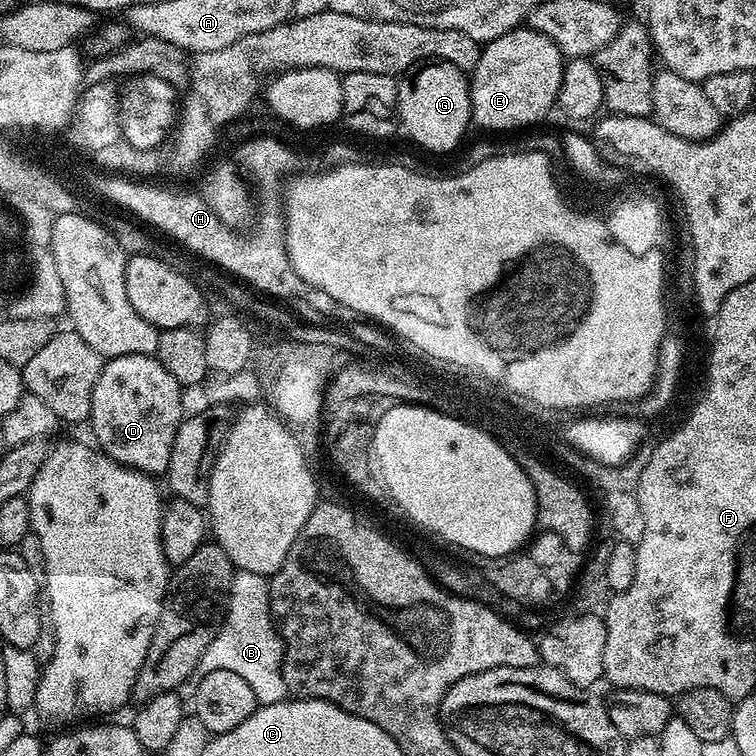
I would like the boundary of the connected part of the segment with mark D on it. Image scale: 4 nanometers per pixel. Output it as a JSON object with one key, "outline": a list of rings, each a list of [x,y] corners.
{"outline":[[[114,356],[105,363],[102,374],[94,386],[94,398],[92,399],[92,415],[90,425],[96,435],[95,443],[99,451],[105,452],[111,460],[126,465],[139,472],[149,474],[167,473],[170,462],[170,450],[174,446],[174,434],[178,434],[178,426],[183,422],[186,415],[184,409],[184,396],[182,386],[162,366],[155,356]]]}

